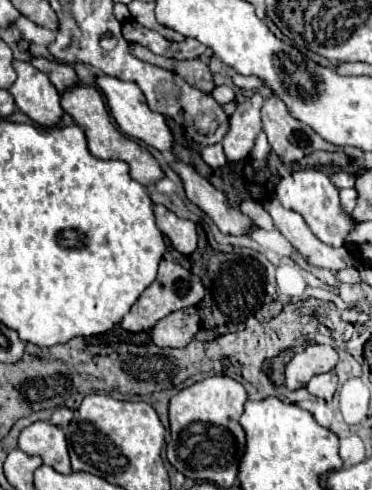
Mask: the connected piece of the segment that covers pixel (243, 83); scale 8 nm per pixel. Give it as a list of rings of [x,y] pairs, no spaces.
[[[238,73],[233,75],[232,80],[237,87],[244,90],[255,90],[263,85],[262,81],[255,76],[246,77]]]

